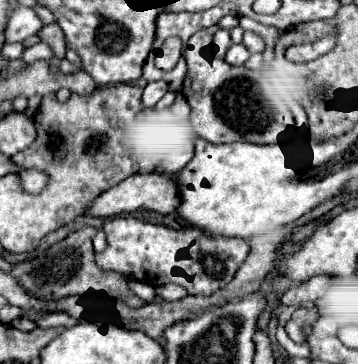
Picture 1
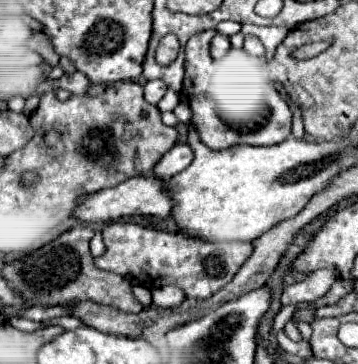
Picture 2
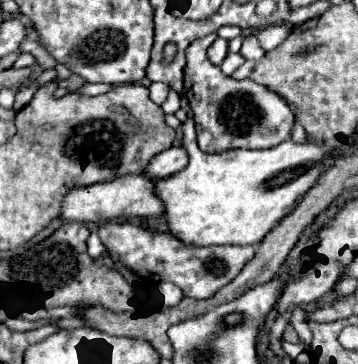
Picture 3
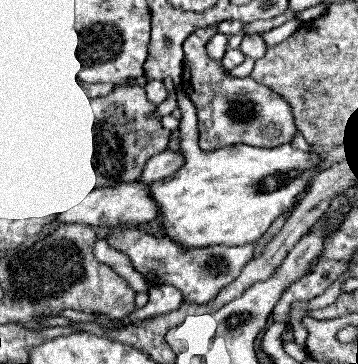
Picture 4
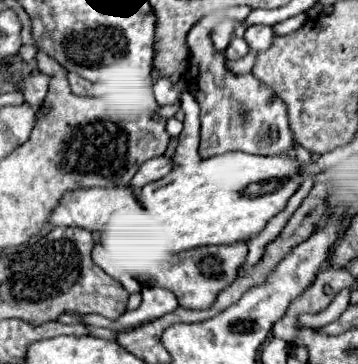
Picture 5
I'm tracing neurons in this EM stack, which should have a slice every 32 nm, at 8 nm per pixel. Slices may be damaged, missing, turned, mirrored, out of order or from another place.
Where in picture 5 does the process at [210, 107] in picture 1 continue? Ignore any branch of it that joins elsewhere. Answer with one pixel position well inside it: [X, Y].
[232, 115]

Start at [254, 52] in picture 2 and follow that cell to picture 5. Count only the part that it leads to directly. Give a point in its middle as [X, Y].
[261, 37]

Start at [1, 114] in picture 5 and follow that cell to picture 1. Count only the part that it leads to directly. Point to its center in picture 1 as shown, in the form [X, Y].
[15, 134]

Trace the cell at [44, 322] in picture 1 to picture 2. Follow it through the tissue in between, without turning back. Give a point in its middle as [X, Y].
[70, 323]

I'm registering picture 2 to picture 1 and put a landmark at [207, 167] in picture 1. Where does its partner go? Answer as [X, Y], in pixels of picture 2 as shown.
[209, 170]

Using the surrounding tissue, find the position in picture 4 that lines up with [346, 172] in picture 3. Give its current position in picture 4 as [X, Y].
[345, 177]

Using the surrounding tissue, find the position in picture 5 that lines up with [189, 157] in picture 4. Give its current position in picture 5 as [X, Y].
[188, 162]

